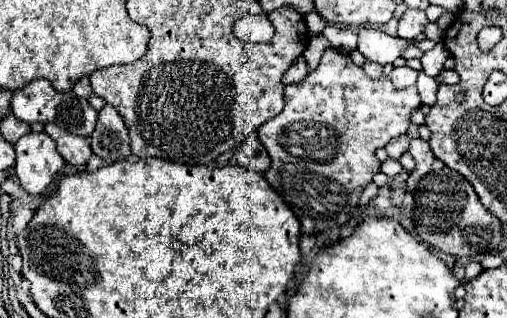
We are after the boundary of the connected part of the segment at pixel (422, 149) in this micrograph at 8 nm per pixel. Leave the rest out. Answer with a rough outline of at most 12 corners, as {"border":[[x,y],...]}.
{"border":[[412,139],[408,151],[416,161],[408,183],[430,171],[434,155],[428,141]]}

